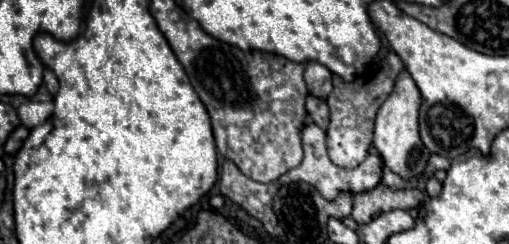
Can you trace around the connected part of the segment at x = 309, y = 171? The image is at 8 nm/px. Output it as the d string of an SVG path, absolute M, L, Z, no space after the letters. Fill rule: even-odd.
M314 122L304 126L304 130L302 130L302 144L304 144L304 160L292 172L292 180L294 182L298 182L298 180L310 182L312 186L316 186L320 190L320 194L326 200L334 200L334 196L338 192L346 192L346 190L348 192L372 190L382 180L382 158L378 154L368 154L366 160L360 166L352 168L352 170L346 170L346 168L340 168L340 166L332 164L332 160L328 158L328 150L326 150L326 132L324 132L324 128L320 128Z

